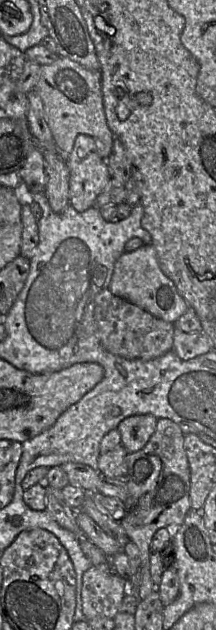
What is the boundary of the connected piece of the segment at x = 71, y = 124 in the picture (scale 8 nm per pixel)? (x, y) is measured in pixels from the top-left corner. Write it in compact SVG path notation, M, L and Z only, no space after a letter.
M59 57L53 63L40 67L33 90L42 100L45 119L56 147L63 155L72 152L76 136L85 134L93 138L99 156L104 160L108 158L114 135L104 113L100 68L99 71L91 71L67 57Z

